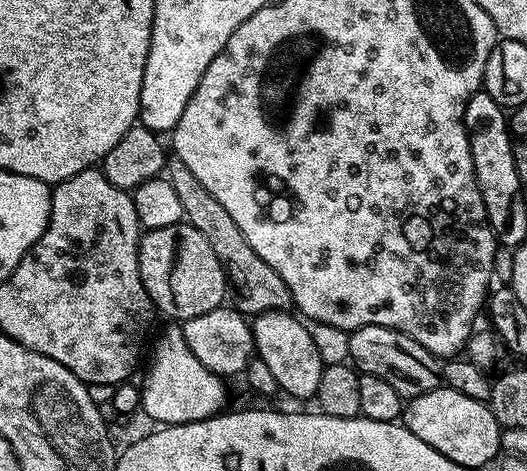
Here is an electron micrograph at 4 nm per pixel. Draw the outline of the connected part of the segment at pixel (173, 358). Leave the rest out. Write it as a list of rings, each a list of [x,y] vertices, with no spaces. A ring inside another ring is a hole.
[[[176,323],[169,326],[157,339],[152,362],[148,365],[148,374],[142,380],[143,412],[148,412],[154,420],[160,421],[161,426],[185,425],[217,416],[225,408],[225,382],[210,372],[200,362],[198,355],[194,355],[194,351],[190,351],[183,328]]]

